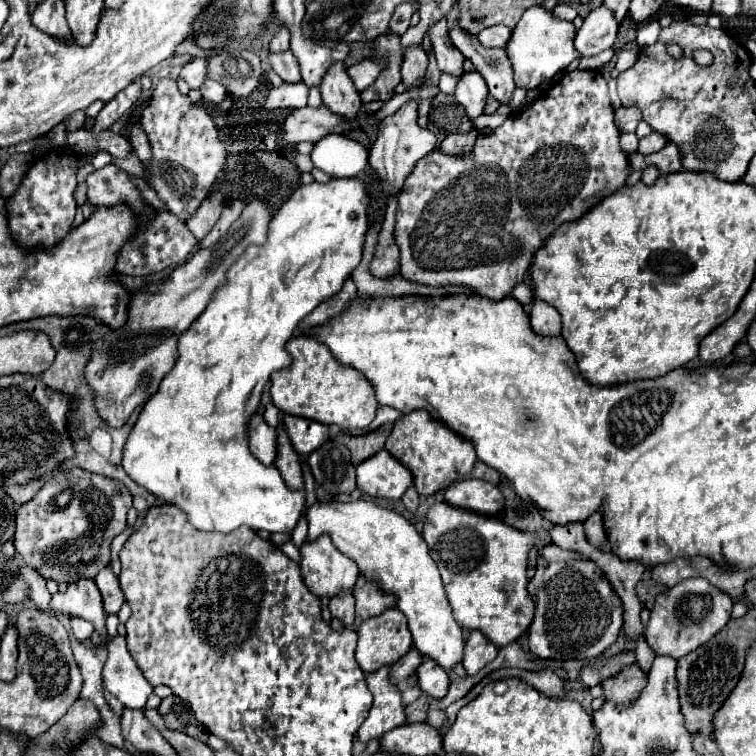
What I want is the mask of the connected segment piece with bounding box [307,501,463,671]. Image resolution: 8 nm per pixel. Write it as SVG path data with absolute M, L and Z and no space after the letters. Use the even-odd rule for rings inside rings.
M371 501L353 503L315 503L307 511L309 541L329 533L333 543L351 559L357 561L361 573L377 581L387 593L397 597L397 609L407 617L413 645L425 655L435 659L445 671L463 659L463 633L453 619L453 611L439 575L435 561L427 551L427 543L417 529L399 513L381 509Z

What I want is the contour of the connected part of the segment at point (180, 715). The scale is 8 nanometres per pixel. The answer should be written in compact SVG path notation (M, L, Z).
M175 695L165 697L159 705L159 713L161 713L167 729L183 731L183 733L187 733L199 741L207 741L207 737L209 737L207 729L203 727L203 723L197 721L189 703L183 701L181 697L175 697Z

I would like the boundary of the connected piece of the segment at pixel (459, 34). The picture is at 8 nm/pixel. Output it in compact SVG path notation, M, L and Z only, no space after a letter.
M453 27L449 35L453 45L473 63L477 73L481 73L481 77L487 81L489 93L499 103L509 103L515 83L513 83L513 69L507 51L503 47L491 47L491 49L483 47L477 35L461 27Z

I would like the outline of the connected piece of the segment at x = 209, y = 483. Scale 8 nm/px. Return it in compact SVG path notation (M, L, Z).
M331 179L329 183L311 183L311 185L301 185L299 189L293 191L293 195L279 207L279 211L273 215L269 229L267 229L267 241L263 245L249 245L239 259L229 267L227 275L225 275L225 283L215 291L215 297L211 299L211 303L207 305L207 309L199 315L199 319L195 319L195 323L187 329L187 333L181 335L179 339L179 357L173 365L173 369L163 377L159 391L151 397L151 401L147 401L139 413L139 419L127 439L125 445L125 453L123 453L123 467L127 471L127 475L137 481L139 485L143 485L147 491L151 491L157 499L161 501L169 501L173 505L177 505L179 509L183 509L189 515L189 521L193 523L195 529L199 531L215 531L215 533L231 533L243 525L259 531L269 531L269 533L291 533L295 529L295 525L299 523L299 519L305 513L305 491L291 491L285 481L281 479L279 471L275 467L267 467L263 463L259 463L249 447L247 447L247 419L257 411L259 407L259 399L263 393L265 383L269 381L273 371L279 371L283 367L287 367L291 363L291 355L285 349L285 343L293 337L295 327L299 325L301 319L305 319L319 303L327 301L329 297L333 297L335 293L341 291L345 279L351 275L351 271L359 265L361 261L361 251L363 251L363 243L365 243L365 233L367 233L367 187L363 187L363 181L357 179Z

